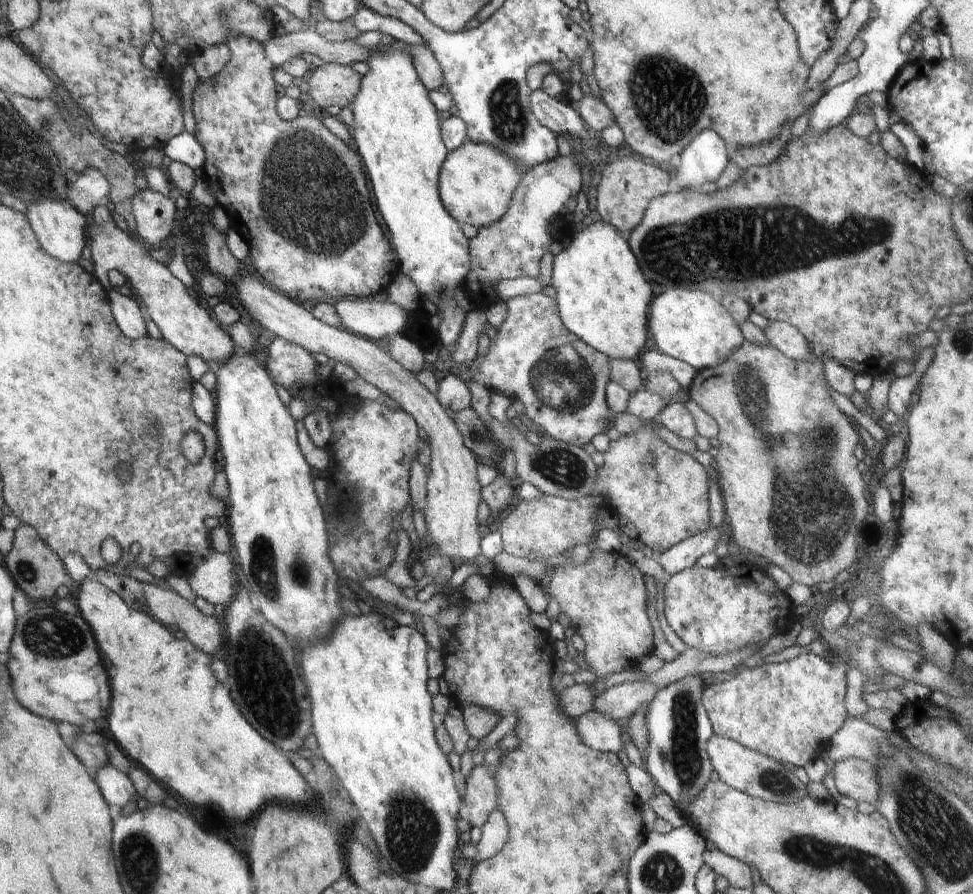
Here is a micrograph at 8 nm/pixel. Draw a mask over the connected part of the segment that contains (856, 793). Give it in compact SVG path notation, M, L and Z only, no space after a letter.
M860 759L838 760L831 770L834 770L834 781L841 796L876 807L880 790L876 782L876 770L870 762Z

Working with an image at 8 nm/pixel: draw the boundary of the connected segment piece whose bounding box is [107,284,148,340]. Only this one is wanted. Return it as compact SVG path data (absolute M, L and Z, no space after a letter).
M107 285L110 290L110 303L117 326L129 339L146 338L148 334L147 318L137 300L134 297L126 296L126 294L120 294L118 290L114 290L114 287Z

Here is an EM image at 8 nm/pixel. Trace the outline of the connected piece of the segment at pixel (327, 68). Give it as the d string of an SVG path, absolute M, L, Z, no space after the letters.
M323 64L308 74L308 93L312 104L323 110L329 106L350 106L362 76L349 66Z

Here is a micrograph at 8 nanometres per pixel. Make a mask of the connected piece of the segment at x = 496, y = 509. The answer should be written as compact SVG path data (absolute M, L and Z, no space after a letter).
M500 474L492 484L481 488L481 498L494 517L504 516L518 500L517 484L510 484L510 480Z

